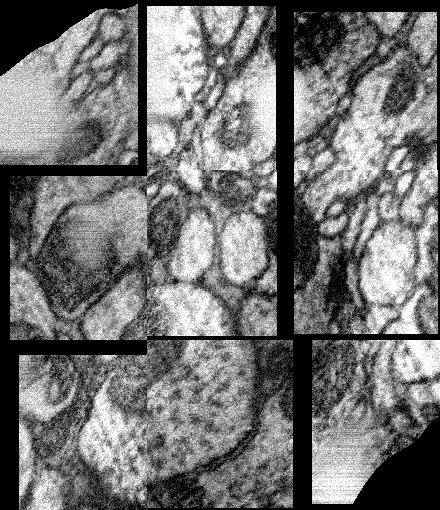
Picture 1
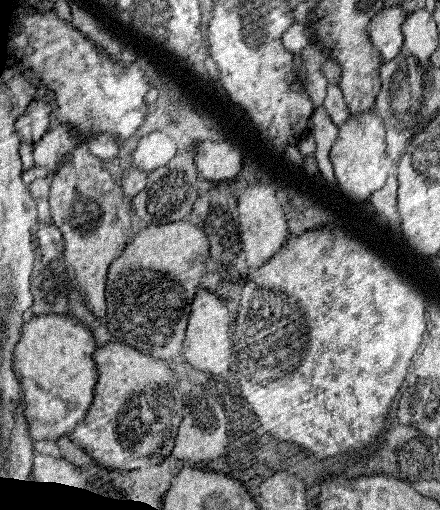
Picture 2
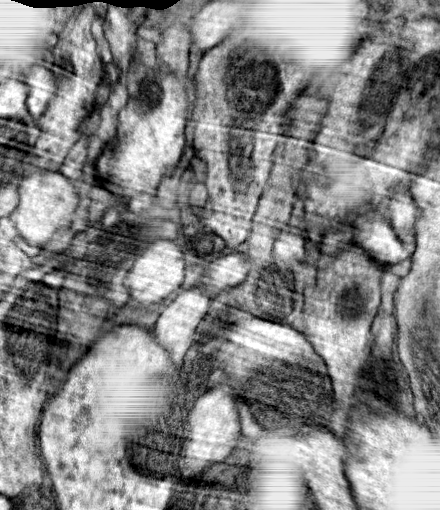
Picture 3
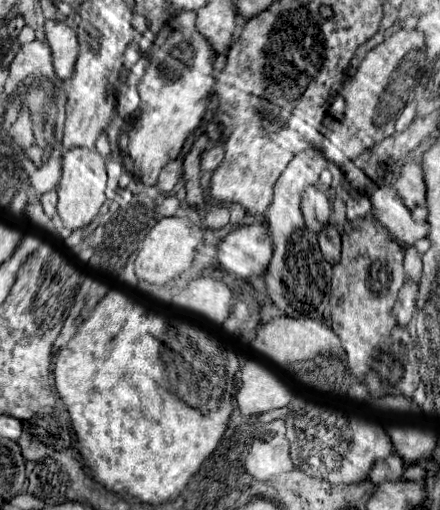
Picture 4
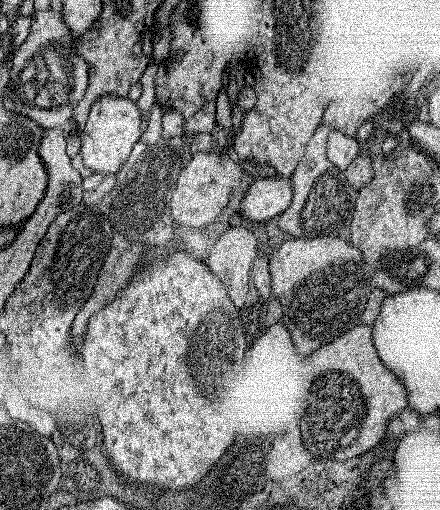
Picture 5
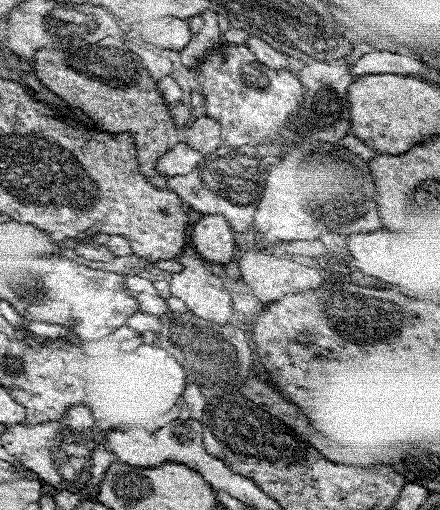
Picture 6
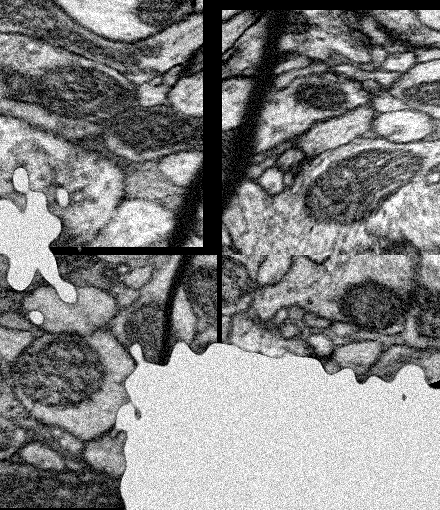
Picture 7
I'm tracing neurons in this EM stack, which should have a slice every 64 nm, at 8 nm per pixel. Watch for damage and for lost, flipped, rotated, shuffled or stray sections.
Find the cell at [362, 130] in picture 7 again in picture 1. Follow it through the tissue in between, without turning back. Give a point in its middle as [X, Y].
[427, 35]

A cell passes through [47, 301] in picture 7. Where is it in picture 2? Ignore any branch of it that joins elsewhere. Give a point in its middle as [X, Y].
[207, 345]

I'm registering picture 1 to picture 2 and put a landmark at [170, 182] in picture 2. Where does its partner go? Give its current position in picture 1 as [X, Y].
[154, 168]

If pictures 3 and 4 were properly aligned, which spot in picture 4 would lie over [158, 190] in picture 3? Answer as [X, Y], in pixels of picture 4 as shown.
[166, 164]

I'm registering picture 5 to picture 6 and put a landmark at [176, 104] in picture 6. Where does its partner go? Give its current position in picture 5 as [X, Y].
[381, 127]

